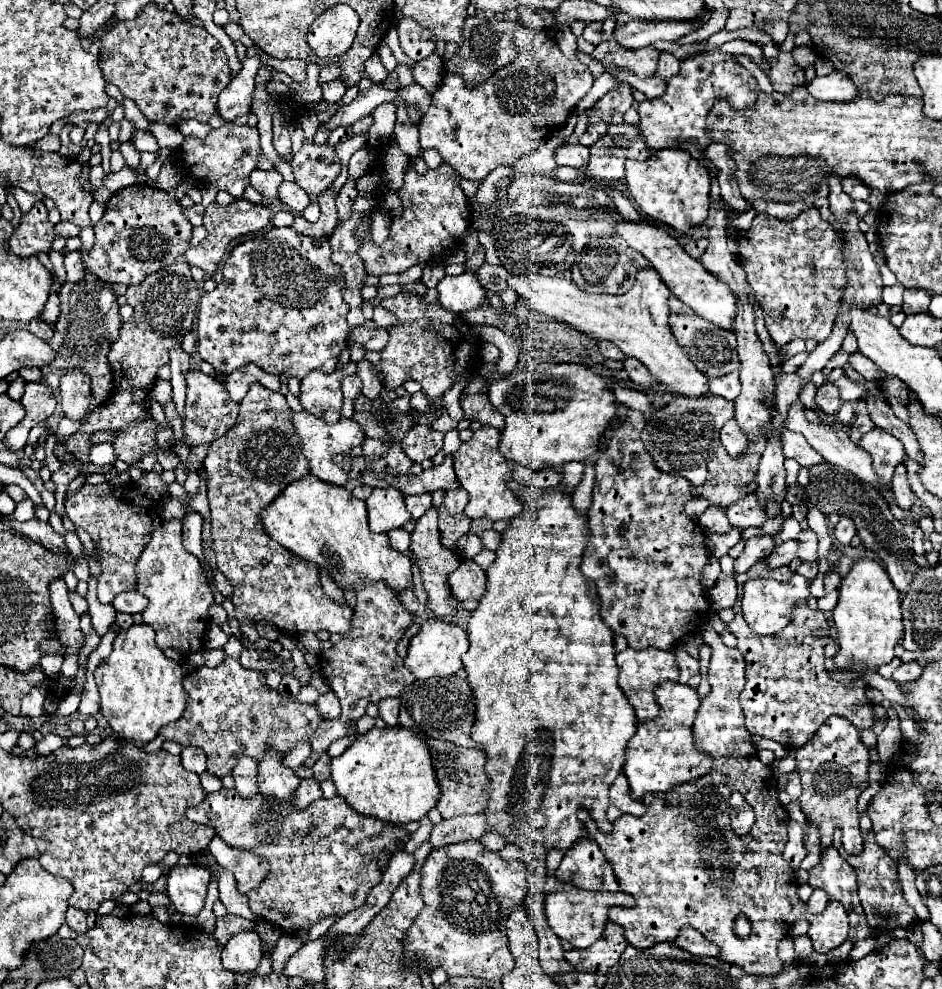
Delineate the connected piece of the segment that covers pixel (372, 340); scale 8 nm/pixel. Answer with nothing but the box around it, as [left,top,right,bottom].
[348,326,386,352]

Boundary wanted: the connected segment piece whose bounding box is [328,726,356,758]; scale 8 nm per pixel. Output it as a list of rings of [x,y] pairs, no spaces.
[[[352,726],[350,732],[352,732],[352,734],[350,734],[348,738],[340,738],[340,740],[336,740],[334,744],[330,744],[330,748],[328,748],[328,756],[330,756],[330,758],[338,758],[338,756],[350,746],[350,742],[356,738],[356,728]]]

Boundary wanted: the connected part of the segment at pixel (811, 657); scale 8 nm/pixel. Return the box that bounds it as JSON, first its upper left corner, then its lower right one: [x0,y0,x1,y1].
[728,598,874,748]

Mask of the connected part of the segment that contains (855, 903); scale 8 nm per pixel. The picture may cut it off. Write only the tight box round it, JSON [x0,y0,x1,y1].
[808,846,872,940]

